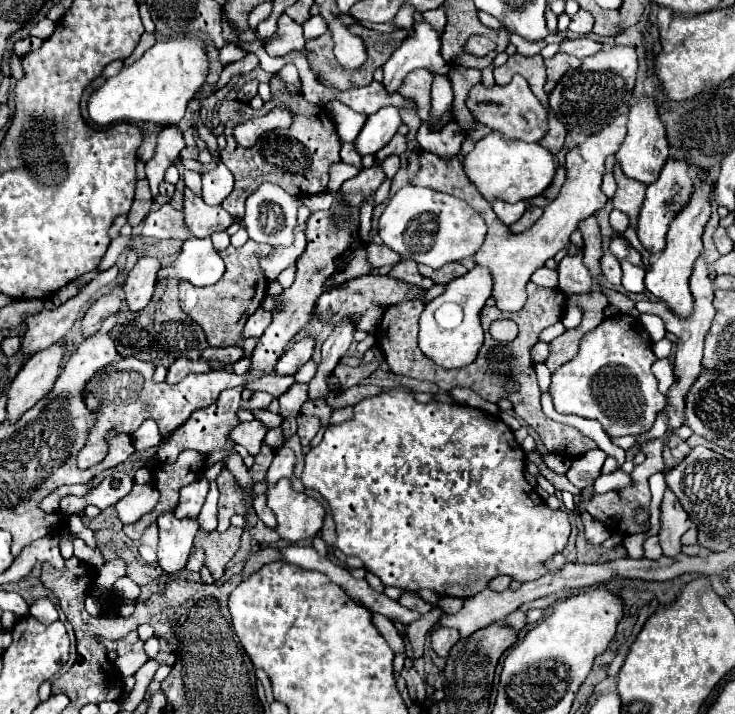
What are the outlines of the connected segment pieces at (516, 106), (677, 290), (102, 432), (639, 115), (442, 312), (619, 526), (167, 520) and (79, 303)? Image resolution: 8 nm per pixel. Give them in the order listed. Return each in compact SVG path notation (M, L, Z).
M514 76L510 84L506 86L490 86L486 88L482 82L474 84L468 92L466 106L476 118L476 122L496 130L502 134L502 138L516 138L524 142L540 142L548 132L548 110L540 104L540 100L532 94L528 82L522 76Z
M702 180L686 204L684 210L670 222L668 234L666 234L666 250L654 260L646 274L646 288L662 302L666 302L678 316L690 316L692 312L692 294L688 290L688 278L692 274L696 258L702 254L702 234L704 226L710 218L710 192L712 192L712 180Z
M128 356L128 358L118 358L114 364L104 366L104 370L96 372L94 378L88 380L88 384L84 388L84 402L86 402L86 408L90 412L94 412L98 418L94 422L94 428L88 434L84 448L78 452L78 458L76 458L78 468L86 470L86 468L102 462L102 458L106 458L106 454L108 454L106 434L108 432L132 436L146 418L152 418L152 420L156 420L160 434L166 436L166 434L172 434L176 428L180 428L194 410L206 408L212 402L216 402L220 392L226 388L242 386L242 388L248 388L254 392L264 390L264 392L270 392L274 398L280 398L294 384L294 376L268 374L262 378L246 378L246 376L230 374L222 368L210 368L210 372L206 372L206 374L190 374L174 386L170 386L168 382L158 384L158 382L154 382L152 376L154 376L152 362L142 362L142 360L136 360L134 356Z
M642 96L636 106L630 108L628 114L628 134L626 140L622 142L620 150L616 152L616 160L622 164L622 170L628 174L628 178L634 178L644 184L652 184L658 180L662 166L666 164L668 158L668 142L666 142L666 132L664 124L658 118L656 104L650 96Z
M472 268L464 276L446 284L446 290L426 304L420 316L420 350L442 368L462 368L476 360L478 350L484 342L484 332L480 326L480 310L492 296L492 278L488 270Z
M650 440L646 444L642 445L641 452L646 456L644 464L636 466L634 472L630 474L634 484L624 488L624 490L612 490L612 492L606 492L606 494L592 494L588 500L586 500L586 510L596 518L600 520L606 528L610 528L612 532L620 532L620 534L636 534L636 532L642 532L642 526L638 526L634 522L634 510L640 506L644 510L648 510L650 506L650 490L648 490L648 478L656 472L662 472L664 468L664 460L662 460L662 440Z
M172 512L158 516L160 540L158 540L158 564L164 572L176 574L188 562L192 552L192 540L198 532L198 522L192 518L176 518Z
M112 266L110 270L98 272L96 278L74 298L70 298L66 304L62 304L60 308L54 310L42 310L42 314L34 314L28 316L24 320L24 324L28 326L26 336L22 338L22 350L24 354L34 354L38 350L44 350L48 346L52 346L54 342L58 342L76 322L80 308L92 298L92 294L96 294L98 288L114 284L118 276L118 268Z

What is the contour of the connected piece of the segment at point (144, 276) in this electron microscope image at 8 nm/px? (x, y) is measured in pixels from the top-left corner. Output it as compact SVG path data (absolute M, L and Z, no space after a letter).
M138 258L136 266L128 272L128 280L124 284L126 304L132 312L140 312L148 306L154 294L154 278L160 270L160 262L156 258Z

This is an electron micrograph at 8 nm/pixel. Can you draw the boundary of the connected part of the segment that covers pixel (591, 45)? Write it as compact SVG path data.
M578 38L578 40L564 40L560 44L560 50L564 54L570 54L570 56L576 56L576 58L586 58L586 56L592 56L600 50L600 44L590 40L590 38Z

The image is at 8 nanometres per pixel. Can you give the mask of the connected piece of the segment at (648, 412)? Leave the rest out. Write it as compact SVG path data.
M628 314L610 316L588 332L580 340L578 354L552 374L554 408L560 414L598 420L608 436L642 434L652 428L658 412L666 406L666 396L658 392L658 380L650 370L656 360L652 340L640 320Z

